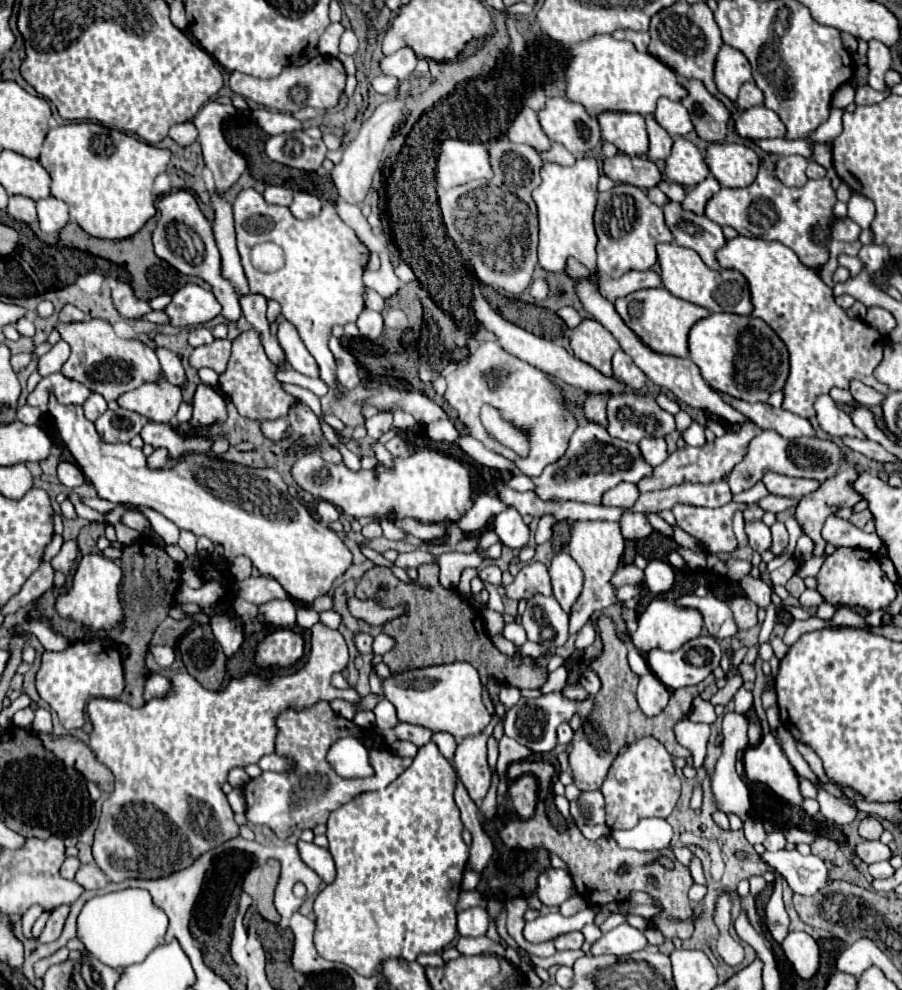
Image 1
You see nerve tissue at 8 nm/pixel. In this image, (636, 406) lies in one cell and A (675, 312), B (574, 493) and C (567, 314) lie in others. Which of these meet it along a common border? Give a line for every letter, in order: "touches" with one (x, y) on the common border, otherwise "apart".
A: apart
B: touches (617, 437)
C: apart

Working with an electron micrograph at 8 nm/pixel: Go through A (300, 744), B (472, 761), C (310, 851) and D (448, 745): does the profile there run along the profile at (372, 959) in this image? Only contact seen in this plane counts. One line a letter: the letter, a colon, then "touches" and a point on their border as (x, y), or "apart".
A: touches (368, 791)
B: touches (454, 770)
C: touches (334, 866)
D: touches (441, 753)

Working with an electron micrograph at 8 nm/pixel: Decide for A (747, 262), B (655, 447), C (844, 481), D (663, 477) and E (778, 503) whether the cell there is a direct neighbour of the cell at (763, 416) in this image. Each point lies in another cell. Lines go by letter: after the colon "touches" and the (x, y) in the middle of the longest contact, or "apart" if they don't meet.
A: touches (794, 413)
B: apart
C: apart
D: touches (756, 424)
E: apart

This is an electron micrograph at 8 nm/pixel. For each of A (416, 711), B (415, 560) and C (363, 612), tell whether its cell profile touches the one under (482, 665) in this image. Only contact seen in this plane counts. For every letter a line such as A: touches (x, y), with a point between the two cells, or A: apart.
A: touches (442, 664)
B: touches (428, 563)
C: touches (385, 607)

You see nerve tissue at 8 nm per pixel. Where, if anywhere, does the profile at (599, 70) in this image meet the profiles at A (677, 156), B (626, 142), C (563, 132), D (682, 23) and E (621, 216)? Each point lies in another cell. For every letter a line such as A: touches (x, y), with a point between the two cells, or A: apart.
A: apart
B: touches (620, 110)
C: touches (584, 107)
D: touches (665, 64)
E: apart

